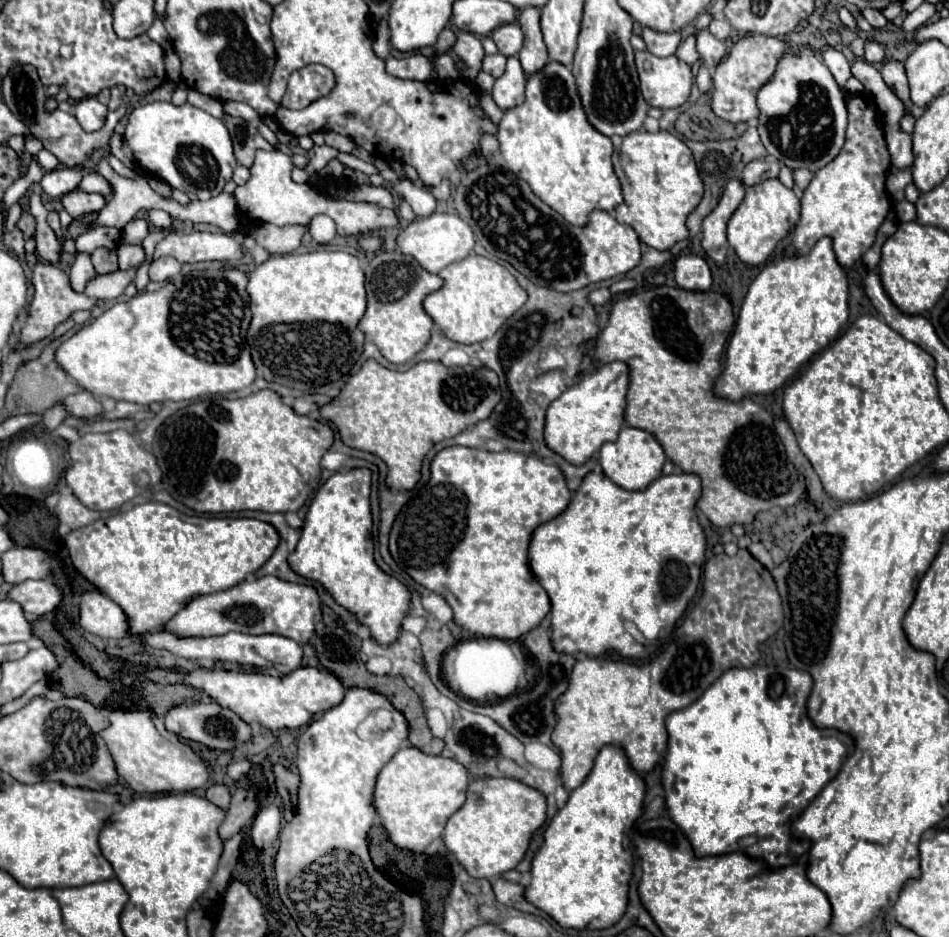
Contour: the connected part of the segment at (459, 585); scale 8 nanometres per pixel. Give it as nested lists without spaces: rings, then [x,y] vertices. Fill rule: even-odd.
[[[451,446],[451,448],[445,448],[445,450],[437,452],[437,456],[433,458],[433,462],[431,462],[431,480],[427,484],[427,490],[423,490],[419,496],[415,496],[411,502],[407,502],[407,506],[401,508],[401,512],[397,514],[395,524],[391,528],[391,534],[389,534],[389,552],[391,552],[393,560],[397,562],[397,566],[401,570],[405,570],[415,582],[419,582],[427,590],[431,590],[431,592],[435,592],[435,594],[439,594],[447,600],[447,604],[451,606],[451,610],[455,614],[453,620],[455,620],[457,626],[461,626],[461,628],[465,628],[465,630],[469,630],[477,636],[499,638],[499,640],[519,640],[529,630],[533,630],[551,610],[547,592],[543,590],[543,586],[539,582],[535,582],[535,576],[527,566],[527,548],[529,548],[531,534],[539,524],[543,524],[545,520],[551,520],[559,514],[559,504],[561,504],[561,512],[563,512],[567,508],[569,500],[571,500],[571,492],[567,490],[565,476],[555,464],[545,464],[539,458],[525,456],[525,470],[523,470],[523,454],[521,452],[511,452],[511,450],[487,452],[487,450],[477,450],[477,448]]]

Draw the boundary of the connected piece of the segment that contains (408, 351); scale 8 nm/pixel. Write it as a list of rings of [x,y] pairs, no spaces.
[[[381,252],[365,268],[367,312],[359,320],[359,330],[371,340],[391,364],[407,364],[421,352],[431,336],[433,320],[423,310],[423,298],[443,286],[437,274],[423,270],[411,256],[399,252]]]

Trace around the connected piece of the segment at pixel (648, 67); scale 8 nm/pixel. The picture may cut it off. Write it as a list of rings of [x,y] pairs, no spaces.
[[[635,52],[641,94],[649,106],[667,110],[687,102],[693,86],[691,66],[677,56],[657,58],[651,52]]]

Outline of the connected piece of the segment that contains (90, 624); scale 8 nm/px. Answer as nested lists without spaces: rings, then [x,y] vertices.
[[[99,590],[83,592],[81,602],[79,602],[79,616],[81,616],[81,626],[97,634],[101,638],[113,638],[121,640],[129,634],[127,618],[125,612],[107,596],[103,596]]]

